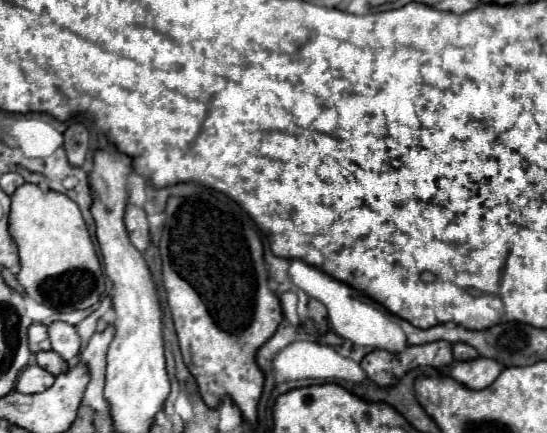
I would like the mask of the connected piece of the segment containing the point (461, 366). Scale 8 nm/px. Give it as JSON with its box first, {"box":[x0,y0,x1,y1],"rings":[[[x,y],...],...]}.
{"box":[449,358,503,390],"rings":[[[473,358],[473,360],[457,360],[449,368],[449,374],[461,382],[467,388],[481,390],[487,388],[503,370],[503,364],[499,364],[493,358]]]}

